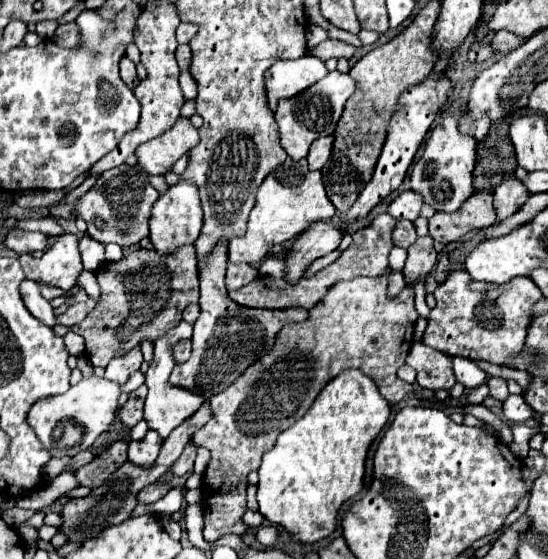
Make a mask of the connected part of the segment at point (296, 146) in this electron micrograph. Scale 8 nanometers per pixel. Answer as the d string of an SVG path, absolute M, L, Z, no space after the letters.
M333 70L323 80L319 80L317 84L313 84L307 90L299 92L299 96L285 98L285 100L279 102L279 106L275 110L275 120L279 124L281 146L285 148L285 152L293 160L305 158L313 140L317 140L317 138L321 138L325 134L333 134L335 132L337 120L341 118L343 104L353 94L353 90L355 90L355 80L349 74Z

